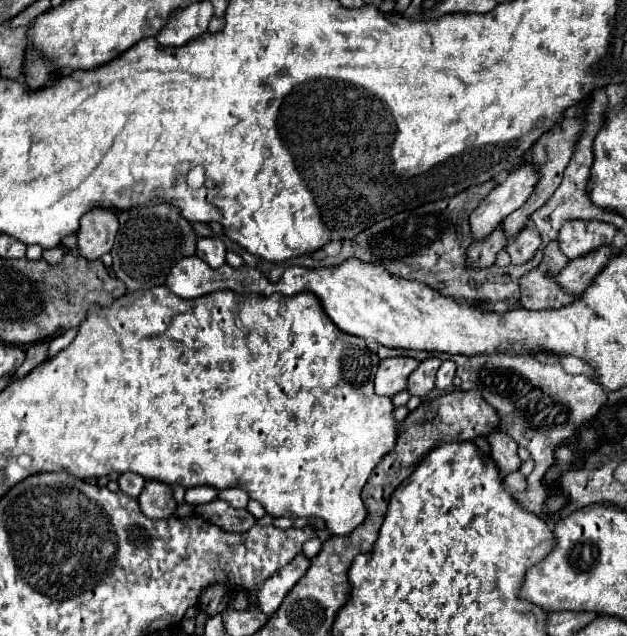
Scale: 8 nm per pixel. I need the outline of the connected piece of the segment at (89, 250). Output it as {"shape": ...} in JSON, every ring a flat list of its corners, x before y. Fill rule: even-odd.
{"shape":[[93,207,81,217,81,229,77,231,79,253,87,259,99,259,109,253,119,231,117,213,109,207]]}

